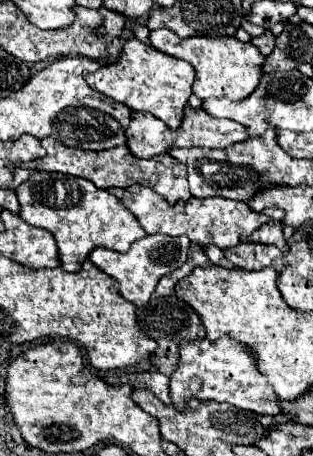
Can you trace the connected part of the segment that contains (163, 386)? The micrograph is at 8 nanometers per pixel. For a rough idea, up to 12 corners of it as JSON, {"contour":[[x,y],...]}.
{"contour":[[143,373],[139,387],[153,393],[167,405],[169,377],[163,373]]}

